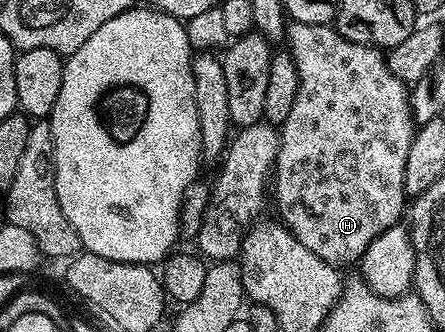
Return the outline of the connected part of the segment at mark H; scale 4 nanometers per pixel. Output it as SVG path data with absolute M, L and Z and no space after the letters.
M290 22L287 27L287 50L295 61L295 69L299 69L299 93L295 93L295 105L291 105L287 121L279 124L281 144L271 180L271 191L274 196L277 194L280 222L295 236L299 245L307 245L307 249L311 249L311 253L315 253L319 261L327 261L332 267L345 269L348 263L356 264L360 260L375 237L379 237L384 230L400 224L406 214L407 196L403 185L403 169L407 167L407 149L411 149L415 130L413 114L409 108L409 87L403 81L399 81L395 73L391 73L386 56L378 48L347 41L333 25Z

